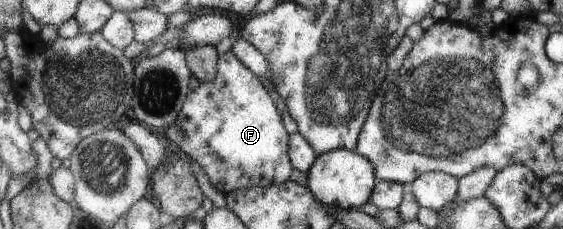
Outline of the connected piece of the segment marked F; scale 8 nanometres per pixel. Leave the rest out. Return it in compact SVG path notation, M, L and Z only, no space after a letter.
M232 51L218 55L218 66L213 79L205 83L199 82L192 92L188 90L174 122L159 134L174 142L182 153L197 162L208 176L210 184L223 194L245 186L266 188L283 183L290 176L291 158L286 154L286 150L290 148L290 136L282 128L280 116L268 92L262 88L251 69L246 68Z

